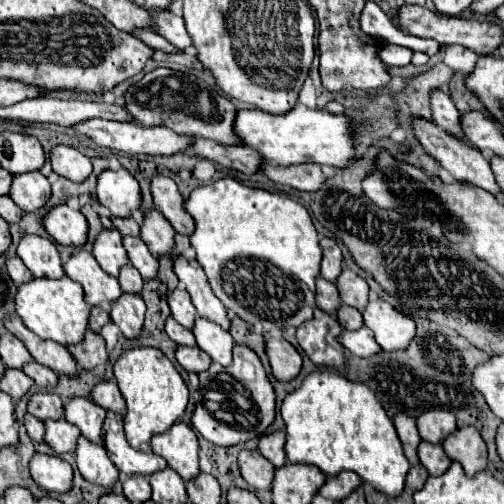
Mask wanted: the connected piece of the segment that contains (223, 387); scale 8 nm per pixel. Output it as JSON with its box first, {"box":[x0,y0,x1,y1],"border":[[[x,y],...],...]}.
{"box":[192,347,274,447],"border":[[[234,347],[234,361],[228,367],[212,363],[208,371],[200,373],[200,403],[194,409],[192,425],[194,429],[214,445],[232,447],[246,443],[254,437],[264,435],[264,431],[274,421],[274,387],[266,377],[266,371],[258,359],[258,355],[246,347]]]}

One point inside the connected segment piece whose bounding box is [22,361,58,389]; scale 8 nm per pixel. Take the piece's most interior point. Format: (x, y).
(42, 376)

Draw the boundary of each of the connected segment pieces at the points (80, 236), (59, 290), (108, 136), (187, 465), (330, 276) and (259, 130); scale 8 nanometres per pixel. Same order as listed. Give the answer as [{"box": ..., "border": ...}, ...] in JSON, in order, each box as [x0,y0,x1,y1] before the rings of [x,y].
[{"box":[44,205,88,247],"border":[[[68,205],[52,207],[44,215],[44,227],[50,237],[60,245],[84,247],[88,241],[88,221],[80,211],[70,209]]]},{"box":[16,279,90,347],"border":[[[32,279],[26,285],[18,287],[16,297],[16,311],[22,317],[24,325],[36,333],[40,339],[56,341],[64,347],[76,345],[84,339],[84,333],[88,329],[88,317],[90,317],[90,305],[84,299],[84,291],[80,285],[76,285],[72,279]]]},{"box":[72,119,192,155],"border":[[[106,119],[82,121],[82,123],[72,125],[72,129],[74,129],[74,133],[92,139],[100,147],[124,151],[124,153],[130,153],[130,155],[140,155],[140,153],[146,153],[146,155],[174,155],[178,151],[186,151],[188,145],[192,143],[192,137],[178,135],[172,129],[166,129],[166,127],[140,127],[140,125],[134,125],[134,123],[118,123],[118,121],[106,121]]]},{"box":[152,421,200,481],"border":[[[182,421],[170,429],[170,433],[162,433],[152,437],[152,451],[168,461],[168,465],[184,479],[192,481],[200,475],[198,465],[198,437],[196,433]]]},{"box":[320,237,342,283],"border":[[[324,237],[320,241],[320,245],[322,245],[322,251],[324,251],[320,275],[324,279],[328,279],[330,283],[336,283],[336,279],[342,273],[342,253],[340,253],[340,247],[336,245],[334,239],[328,239],[328,237]]]},{"box":[234,103,354,167],"border":[[[298,103],[286,115],[270,115],[260,109],[238,109],[234,119],[234,135],[244,147],[256,149],[264,161],[274,165],[318,163],[332,167],[348,167],[354,159],[354,143],[350,123],[344,115],[330,115],[324,109],[310,109]]]}]

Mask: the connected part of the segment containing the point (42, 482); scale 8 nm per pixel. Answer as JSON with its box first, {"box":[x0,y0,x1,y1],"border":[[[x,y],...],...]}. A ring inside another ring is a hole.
{"box":[30,455,72,495],"border":[[[40,455],[32,457],[30,465],[32,479],[38,487],[42,487],[48,493],[60,495],[68,493],[72,489],[72,467],[68,461],[56,457],[56,455]]]}

